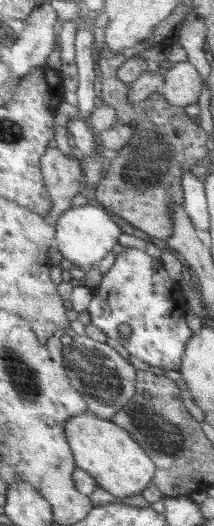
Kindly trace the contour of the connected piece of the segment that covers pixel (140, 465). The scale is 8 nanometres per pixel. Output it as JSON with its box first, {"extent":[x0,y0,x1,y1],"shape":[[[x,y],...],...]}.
{"extent":[65,410,154,497],"shape":[[[87,410],[86,413],[69,419],[65,434],[72,447],[77,467],[87,471],[100,489],[116,497],[131,497],[154,487],[154,462],[128,432],[112,420],[102,419]]]}

